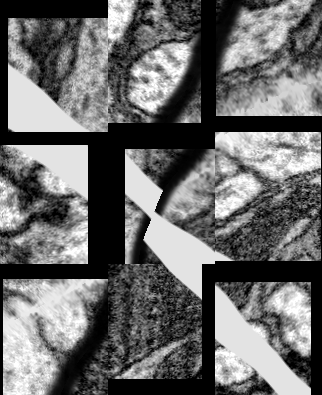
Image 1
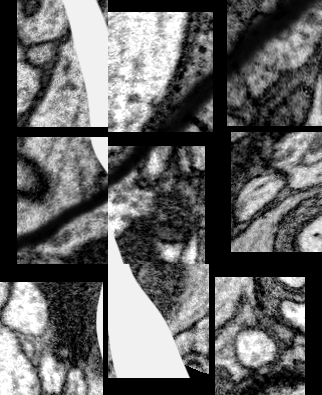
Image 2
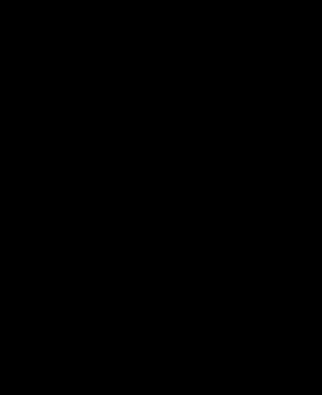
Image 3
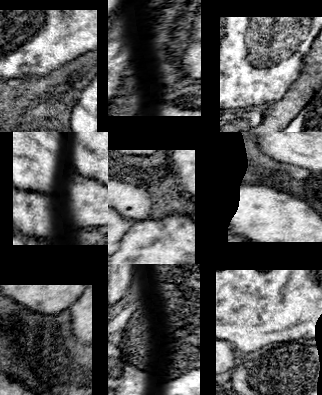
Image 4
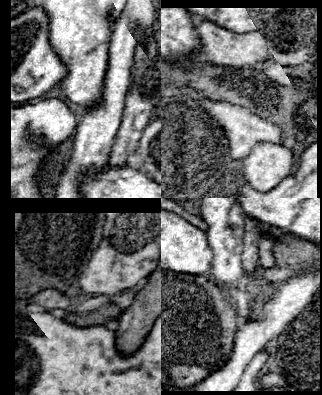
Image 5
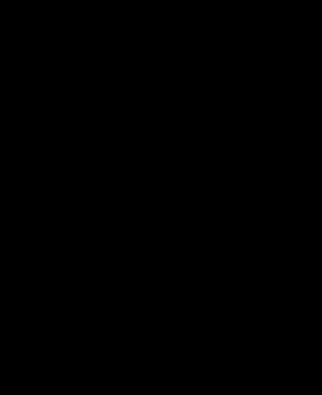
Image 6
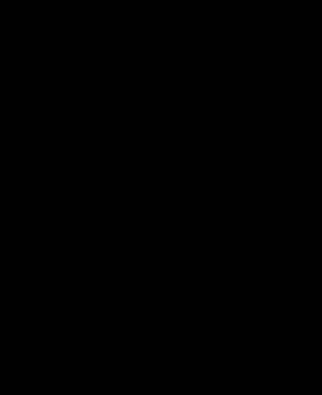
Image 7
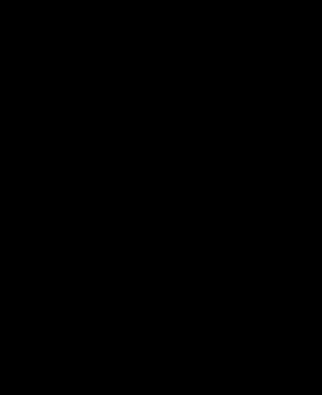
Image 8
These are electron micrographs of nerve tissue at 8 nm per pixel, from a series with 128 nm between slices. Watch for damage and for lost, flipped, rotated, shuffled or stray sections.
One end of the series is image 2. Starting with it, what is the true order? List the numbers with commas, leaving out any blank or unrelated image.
2, 1, 4, 5

